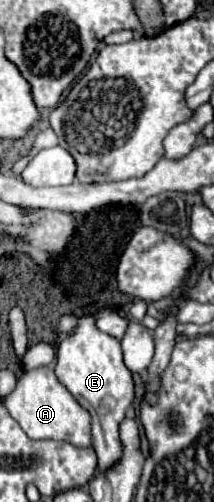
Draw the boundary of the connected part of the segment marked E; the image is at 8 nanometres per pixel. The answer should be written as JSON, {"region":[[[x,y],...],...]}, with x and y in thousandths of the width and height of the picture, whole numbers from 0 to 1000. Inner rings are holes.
{"region":[[[435,629],[369,633],[350,665],[313,669],[266,693],[257,749],[332,789],[416,817],[435,833],[435,892],[463,912],[463,936],[500,936],[519,920],[556,916],[556,841],[584,833],[584,821],[621,801],[621,753],[575,721],[556,677],[463,661]]]}

